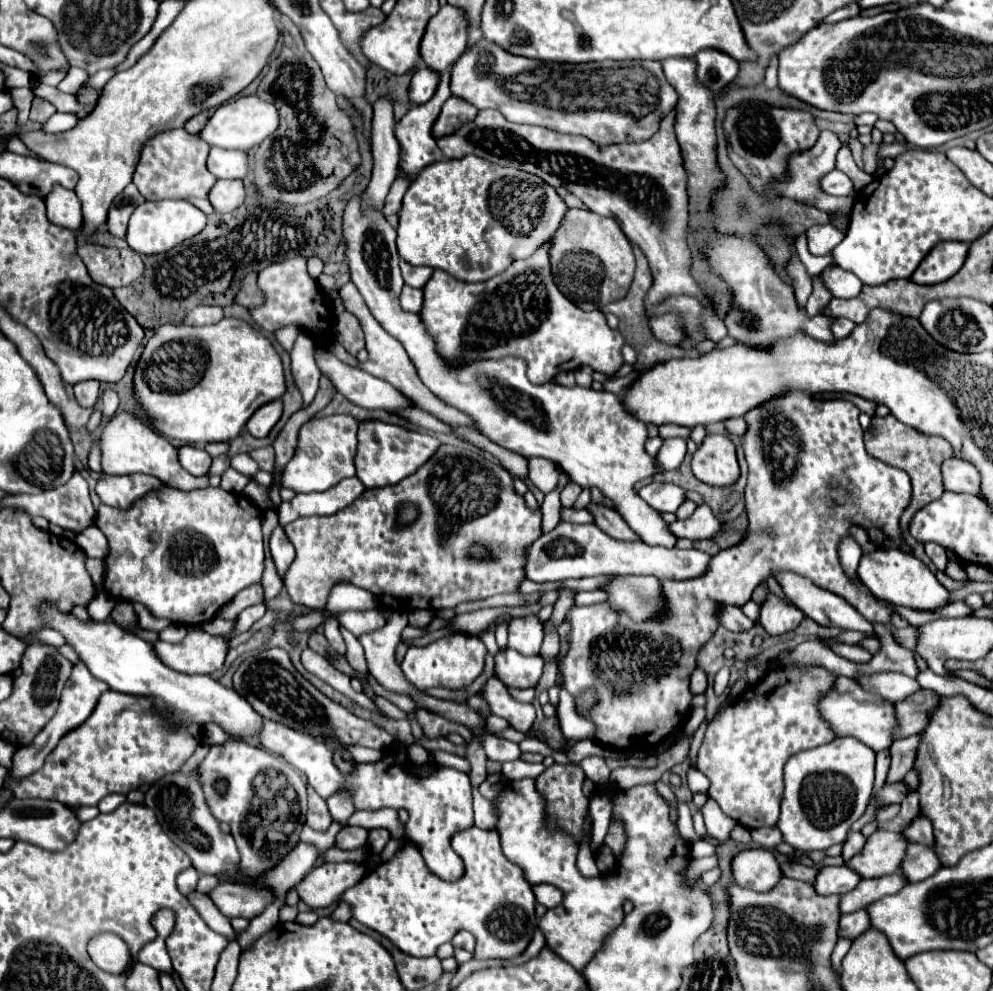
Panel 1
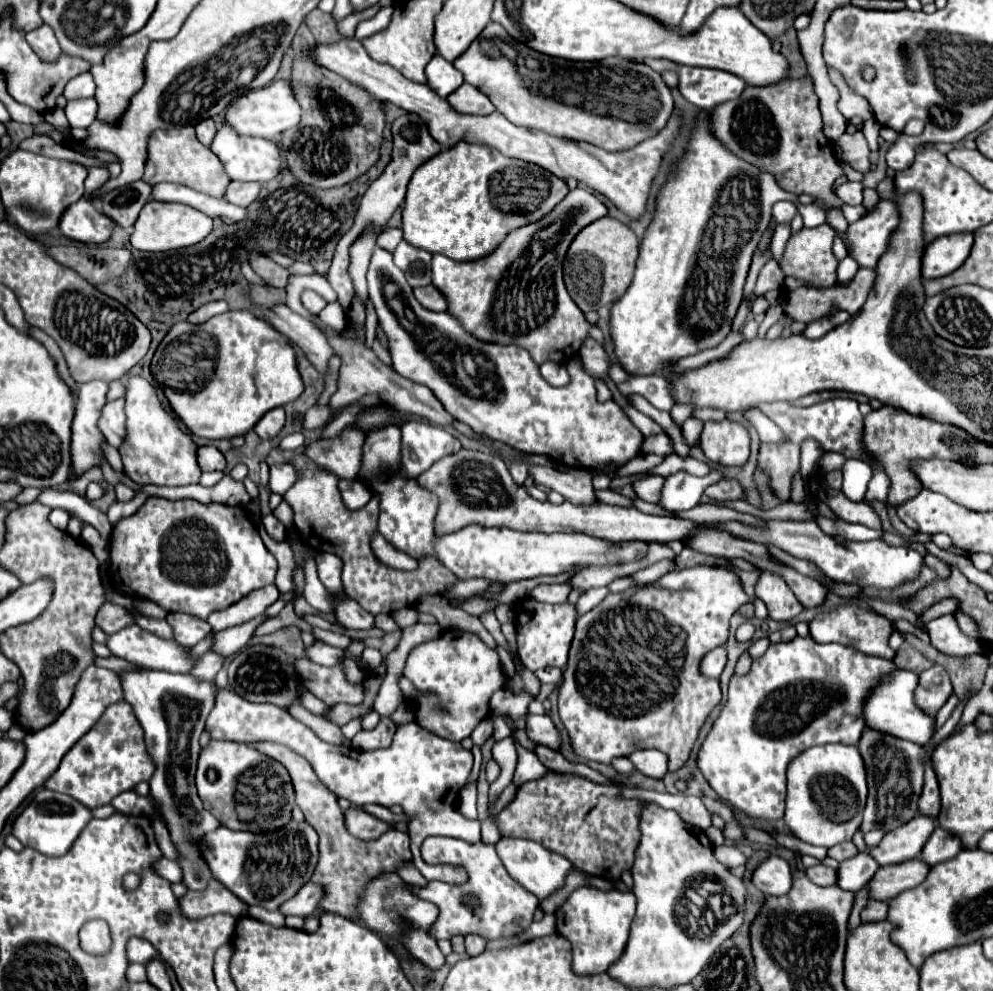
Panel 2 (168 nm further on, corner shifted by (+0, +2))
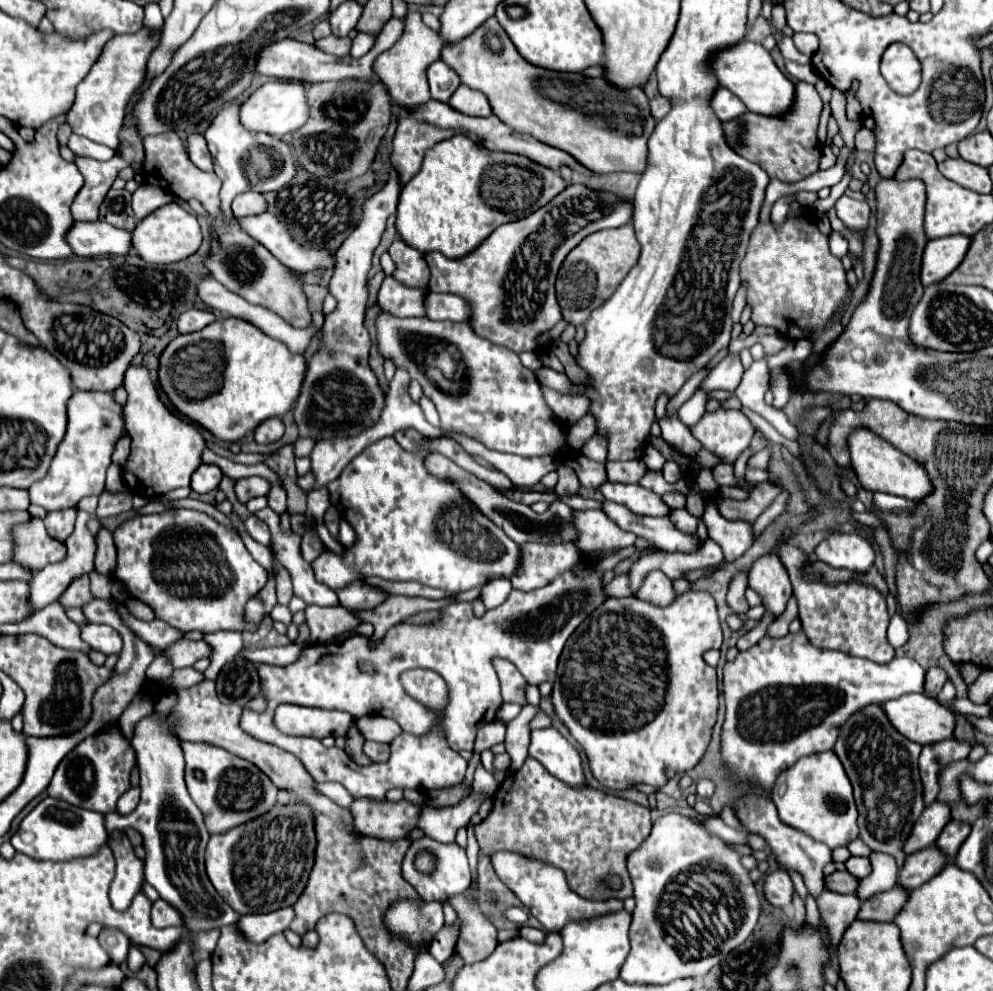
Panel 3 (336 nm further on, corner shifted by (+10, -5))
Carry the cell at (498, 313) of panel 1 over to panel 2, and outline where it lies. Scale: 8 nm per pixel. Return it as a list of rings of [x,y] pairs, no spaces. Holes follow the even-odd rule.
[[[573,189],[567,193],[567,199],[559,203],[549,215],[539,219],[539,223],[529,223],[519,231],[511,231],[507,239],[491,253],[487,259],[471,261],[471,263],[455,263],[445,255],[433,255],[433,285],[447,297],[449,313],[455,315],[463,327],[481,341],[499,343],[499,345],[519,345],[531,353],[535,363],[543,361],[569,361],[587,339],[589,323],[585,321],[579,307],[569,297],[563,283],[563,259],[577,237],[577,233],[591,225],[593,221],[607,215],[607,207],[587,189]]]

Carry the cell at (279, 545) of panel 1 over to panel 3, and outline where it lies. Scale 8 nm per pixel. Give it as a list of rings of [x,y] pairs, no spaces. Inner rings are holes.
[[[251,516],[245,520],[245,526],[247,526],[247,532],[251,534],[253,540],[257,540],[259,544],[269,544],[271,542],[271,532],[269,532],[269,526],[265,526],[257,516]]]

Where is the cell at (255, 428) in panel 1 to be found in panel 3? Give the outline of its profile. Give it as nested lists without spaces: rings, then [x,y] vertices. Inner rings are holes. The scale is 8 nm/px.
[[[267,418],[255,428],[255,442],[257,444],[271,444],[277,442],[285,432],[285,426],[281,418]]]

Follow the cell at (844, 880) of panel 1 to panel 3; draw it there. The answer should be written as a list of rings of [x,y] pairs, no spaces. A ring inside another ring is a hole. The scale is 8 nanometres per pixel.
[[[851,856],[847,862],[845,862],[845,868],[849,874],[853,874],[857,880],[865,878],[871,874],[871,864],[869,864],[869,858],[857,858],[857,856]]]

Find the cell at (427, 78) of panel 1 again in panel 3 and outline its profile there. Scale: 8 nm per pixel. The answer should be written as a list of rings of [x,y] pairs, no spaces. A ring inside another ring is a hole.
[[[441,60],[433,62],[427,68],[427,80],[431,88],[431,98],[439,102],[447,102],[461,84],[459,76],[453,70],[449,70],[449,66],[445,66]]]

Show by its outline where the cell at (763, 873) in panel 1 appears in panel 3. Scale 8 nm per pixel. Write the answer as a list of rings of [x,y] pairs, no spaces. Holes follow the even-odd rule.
[[[775,870],[771,874],[765,876],[763,880],[763,896],[769,904],[777,906],[777,908],[783,908],[787,904],[791,904],[791,892],[793,892],[793,886],[791,886],[791,878],[785,870]]]

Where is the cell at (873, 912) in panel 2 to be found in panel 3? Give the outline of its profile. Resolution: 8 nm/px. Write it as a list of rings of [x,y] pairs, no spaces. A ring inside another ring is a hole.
[[[893,886],[887,892],[879,892],[861,904],[857,914],[859,920],[871,922],[893,922],[893,916],[901,910],[903,902],[907,900],[907,892],[901,886]]]

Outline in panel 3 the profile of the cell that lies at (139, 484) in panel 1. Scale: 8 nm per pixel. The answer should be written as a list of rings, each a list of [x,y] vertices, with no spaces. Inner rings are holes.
[[[101,528],[99,534],[95,536],[97,542],[97,552],[95,552],[95,570],[111,576],[113,574],[113,566],[115,566],[115,544],[113,544],[113,536],[107,528]]]

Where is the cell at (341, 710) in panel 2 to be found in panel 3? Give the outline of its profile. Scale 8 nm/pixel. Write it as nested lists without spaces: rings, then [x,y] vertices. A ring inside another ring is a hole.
[[[353,722],[348,730],[345,752],[359,765],[366,766],[372,763],[362,751],[365,738],[359,734],[357,724]]]

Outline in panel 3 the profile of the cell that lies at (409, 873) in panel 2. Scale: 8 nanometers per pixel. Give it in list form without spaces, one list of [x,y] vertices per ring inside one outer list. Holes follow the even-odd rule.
[[[471,884],[465,892],[441,902],[451,904],[457,912],[457,918],[461,920],[455,952],[463,958],[465,964],[485,960],[497,946],[497,928],[481,912],[477,891],[477,884]]]

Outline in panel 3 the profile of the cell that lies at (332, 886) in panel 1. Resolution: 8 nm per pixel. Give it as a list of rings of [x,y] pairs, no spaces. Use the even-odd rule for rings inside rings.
[[[291,906],[269,912],[269,914],[249,914],[237,922],[239,930],[253,942],[263,942],[265,938],[283,932],[289,928],[291,920],[295,918],[295,910]]]

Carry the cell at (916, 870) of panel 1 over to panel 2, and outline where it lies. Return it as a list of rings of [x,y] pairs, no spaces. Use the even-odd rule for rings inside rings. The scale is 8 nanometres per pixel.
[[[937,827],[933,831],[933,835],[929,837],[929,841],[925,843],[921,859],[929,865],[943,863],[947,859],[953,859],[961,849],[963,849],[963,845],[957,835],[951,835],[949,831],[943,831],[941,827]]]

